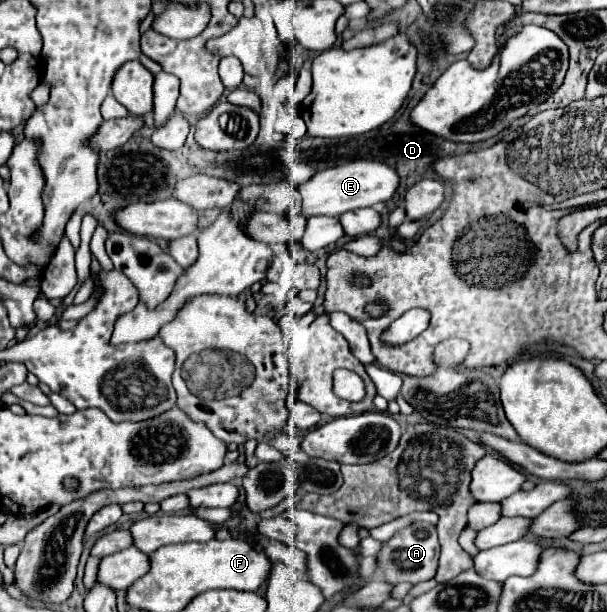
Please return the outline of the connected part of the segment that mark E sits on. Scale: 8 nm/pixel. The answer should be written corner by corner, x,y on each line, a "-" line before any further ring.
351,160
327,170
321,170
313,180
301,186
303,198
303,212
305,216
341,216
349,210
375,206
379,202
389,202
399,188
399,174
395,168
387,166
385,162
375,160

